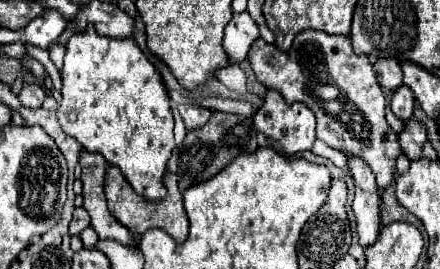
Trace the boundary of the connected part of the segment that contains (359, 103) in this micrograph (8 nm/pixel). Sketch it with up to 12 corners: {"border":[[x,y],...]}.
{"border":[[303,30],[257,38],[261,84],[315,112],[319,140],[363,158],[381,190],[401,154],[365,54]]}

